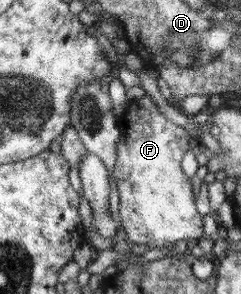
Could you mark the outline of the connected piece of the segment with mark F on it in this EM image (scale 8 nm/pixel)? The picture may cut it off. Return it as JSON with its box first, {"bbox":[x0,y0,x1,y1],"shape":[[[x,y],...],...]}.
{"bbox":[113,94,207,250],"shape":[[[145,94],[140,99],[132,100],[125,114],[118,118],[117,125],[121,129],[121,136],[117,142],[117,162],[113,170],[113,178],[117,184],[119,192],[119,216],[121,216],[122,228],[126,232],[125,240],[134,244],[143,244],[147,250],[153,248],[169,248],[179,240],[187,240],[191,244],[196,243],[198,239],[205,235],[204,229],[207,220],[195,207],[195,194],[191,180],[183,173],[181,160],[185,152],[193,146],[197,146],[186,131],[163,116],[159,112],[157,104],[151,100],[151,96]]]}

